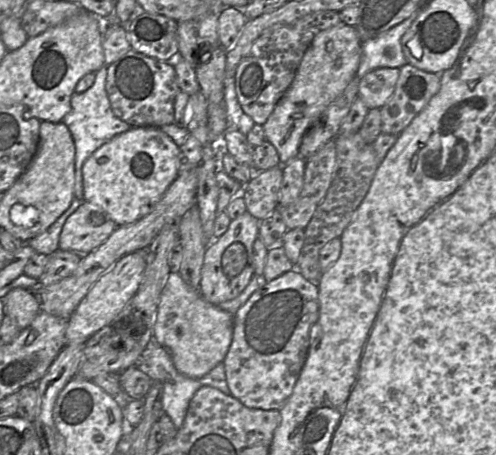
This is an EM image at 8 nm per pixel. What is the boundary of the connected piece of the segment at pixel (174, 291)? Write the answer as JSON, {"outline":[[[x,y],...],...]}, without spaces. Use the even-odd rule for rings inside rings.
{"outline":[[[170,272],[156,313],[154,339],[169,351],[180,374],[198,379],[223,362],[232,342],[233,326],[234,316],[207,302],[199,290],[183,281],[179,272]]]}

